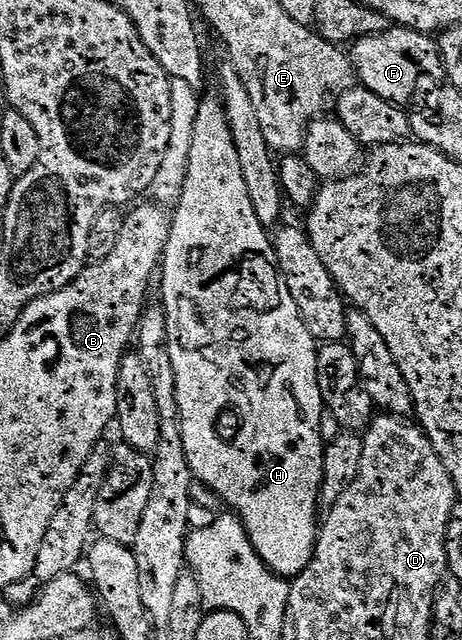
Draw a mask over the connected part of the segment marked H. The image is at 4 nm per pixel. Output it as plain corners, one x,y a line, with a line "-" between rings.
204,96
198,104
194,137
190,144
190,164
180,199
175,202
170,217
172,227
162,255
162,273
159,275
159,278
161,277
160,294
164,297
162,305
168,325
168,351
170,360
174,360
174,380
178,392
182,444
190,460
193,479
210,487
220,497
221,503
243,522
258,556
275,574
279,574
281,578
294,579
302,573
306,564
310,564
316,551
318,537
316,514
318,515
326,445
326,438
320,435
320,425
323,424
324,418
326,422
326,407
318,384
318,360
316,359
318,343
306,328
298,312
298,304
294,304
294,296
290,296
290,288
286,288
284,277
280,274
280,268
276,264
276,247
273,239
269,231
258,220
254,212
254,204
250,204
250,192
246,192
246,180
242,177
238,151
234,149
234,136
230,136
230,120
226,120
224,104
219,97

